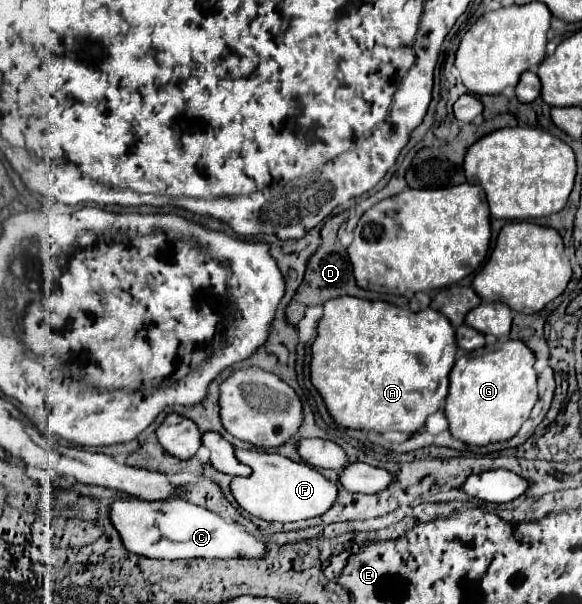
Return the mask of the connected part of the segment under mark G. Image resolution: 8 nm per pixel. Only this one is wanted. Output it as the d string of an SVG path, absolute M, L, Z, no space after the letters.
M507 340L491 352L471 352L461 356L451 370L449 396L445 402L445 416L449 420L451 434L471 446L487 446L491 442L503 442L513 438L523 422L529 418L537 402L537 374L533 370L533 364L535 354L519 340Z

